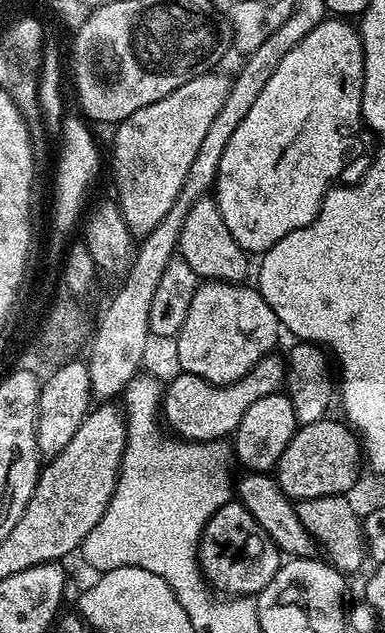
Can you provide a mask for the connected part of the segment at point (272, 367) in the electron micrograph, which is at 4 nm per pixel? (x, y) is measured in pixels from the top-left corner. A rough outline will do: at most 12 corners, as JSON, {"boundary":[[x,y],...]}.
{"boundary":[[276,353],[225,386],[177,372],[164,417],[189,440],[232,435],[255,400],[286,389]]}

